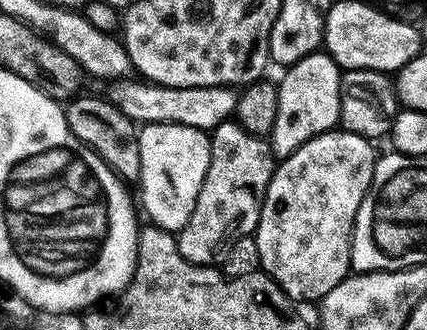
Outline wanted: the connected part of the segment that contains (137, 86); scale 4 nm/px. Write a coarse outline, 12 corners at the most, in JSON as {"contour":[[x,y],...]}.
{"contour":[[114,80],[105,101],[135,124],[214,130],[233,115],[229,86]]}

